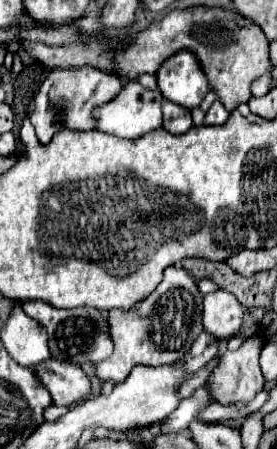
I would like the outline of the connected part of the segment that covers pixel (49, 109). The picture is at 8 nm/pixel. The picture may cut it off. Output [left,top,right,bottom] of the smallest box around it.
[29,66,125,144]

